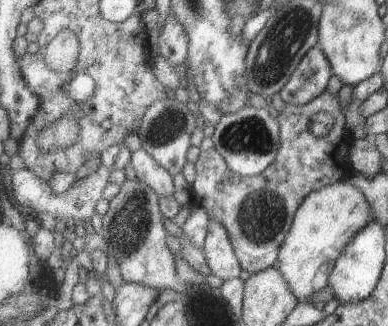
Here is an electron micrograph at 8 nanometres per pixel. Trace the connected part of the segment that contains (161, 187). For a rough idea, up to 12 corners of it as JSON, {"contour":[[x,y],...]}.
{"contour":[[142,148],[132,163],[138,177],[163,196],[175,196],[175,176]]}

